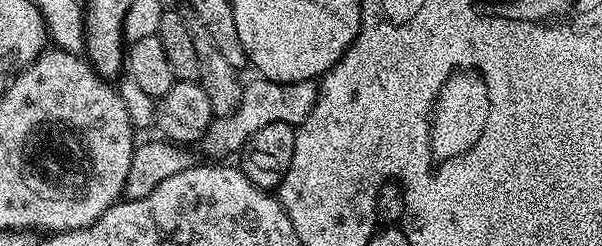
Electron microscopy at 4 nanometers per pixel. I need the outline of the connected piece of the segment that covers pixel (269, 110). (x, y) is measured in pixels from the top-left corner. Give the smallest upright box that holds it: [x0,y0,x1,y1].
[199,77,319,160]

